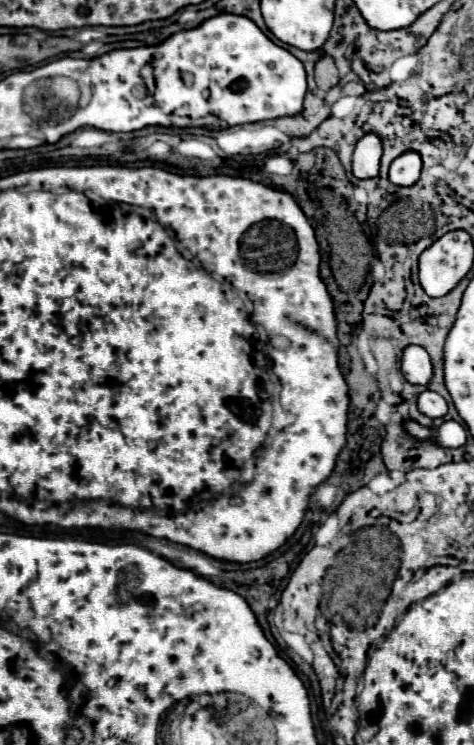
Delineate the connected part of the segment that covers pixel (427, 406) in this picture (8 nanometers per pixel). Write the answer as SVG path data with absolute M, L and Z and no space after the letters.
M422 391L418 395L418 409L426 415L426 417L432 417L432 419L438 419L438 417L444 417L448 413L448 407L446 407L446 401L434 393L434 391Z

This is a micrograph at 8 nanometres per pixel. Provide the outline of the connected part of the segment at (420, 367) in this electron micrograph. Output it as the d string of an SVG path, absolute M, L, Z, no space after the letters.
M408 345L402 355L402 375L412 385L428 385L432 379L432 363L426 349L420 345Z

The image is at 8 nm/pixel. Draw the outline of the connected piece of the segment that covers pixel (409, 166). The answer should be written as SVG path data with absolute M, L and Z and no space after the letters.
M406 151L402 157L396 157L390 165L390 183L400 185L400 187L410 187L418 181L422 169L422 159L416 151Z

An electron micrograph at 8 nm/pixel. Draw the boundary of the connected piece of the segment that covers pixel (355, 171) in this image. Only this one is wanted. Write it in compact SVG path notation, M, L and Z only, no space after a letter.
M374 133L364 135L354 149L352 157L352 175L356 179L372 179L378 177L382 157L382 143Z

